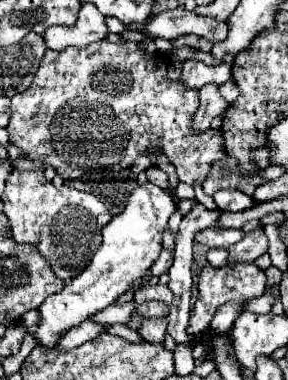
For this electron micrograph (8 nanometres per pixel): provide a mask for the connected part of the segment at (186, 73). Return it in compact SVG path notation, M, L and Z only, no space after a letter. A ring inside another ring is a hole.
M184 61L178 83L182 83L186 89L198 91L208 83L224 83L230 79L232 79L232 73L230 73L228 63L214 67L214 65L206 65L200 61Z

